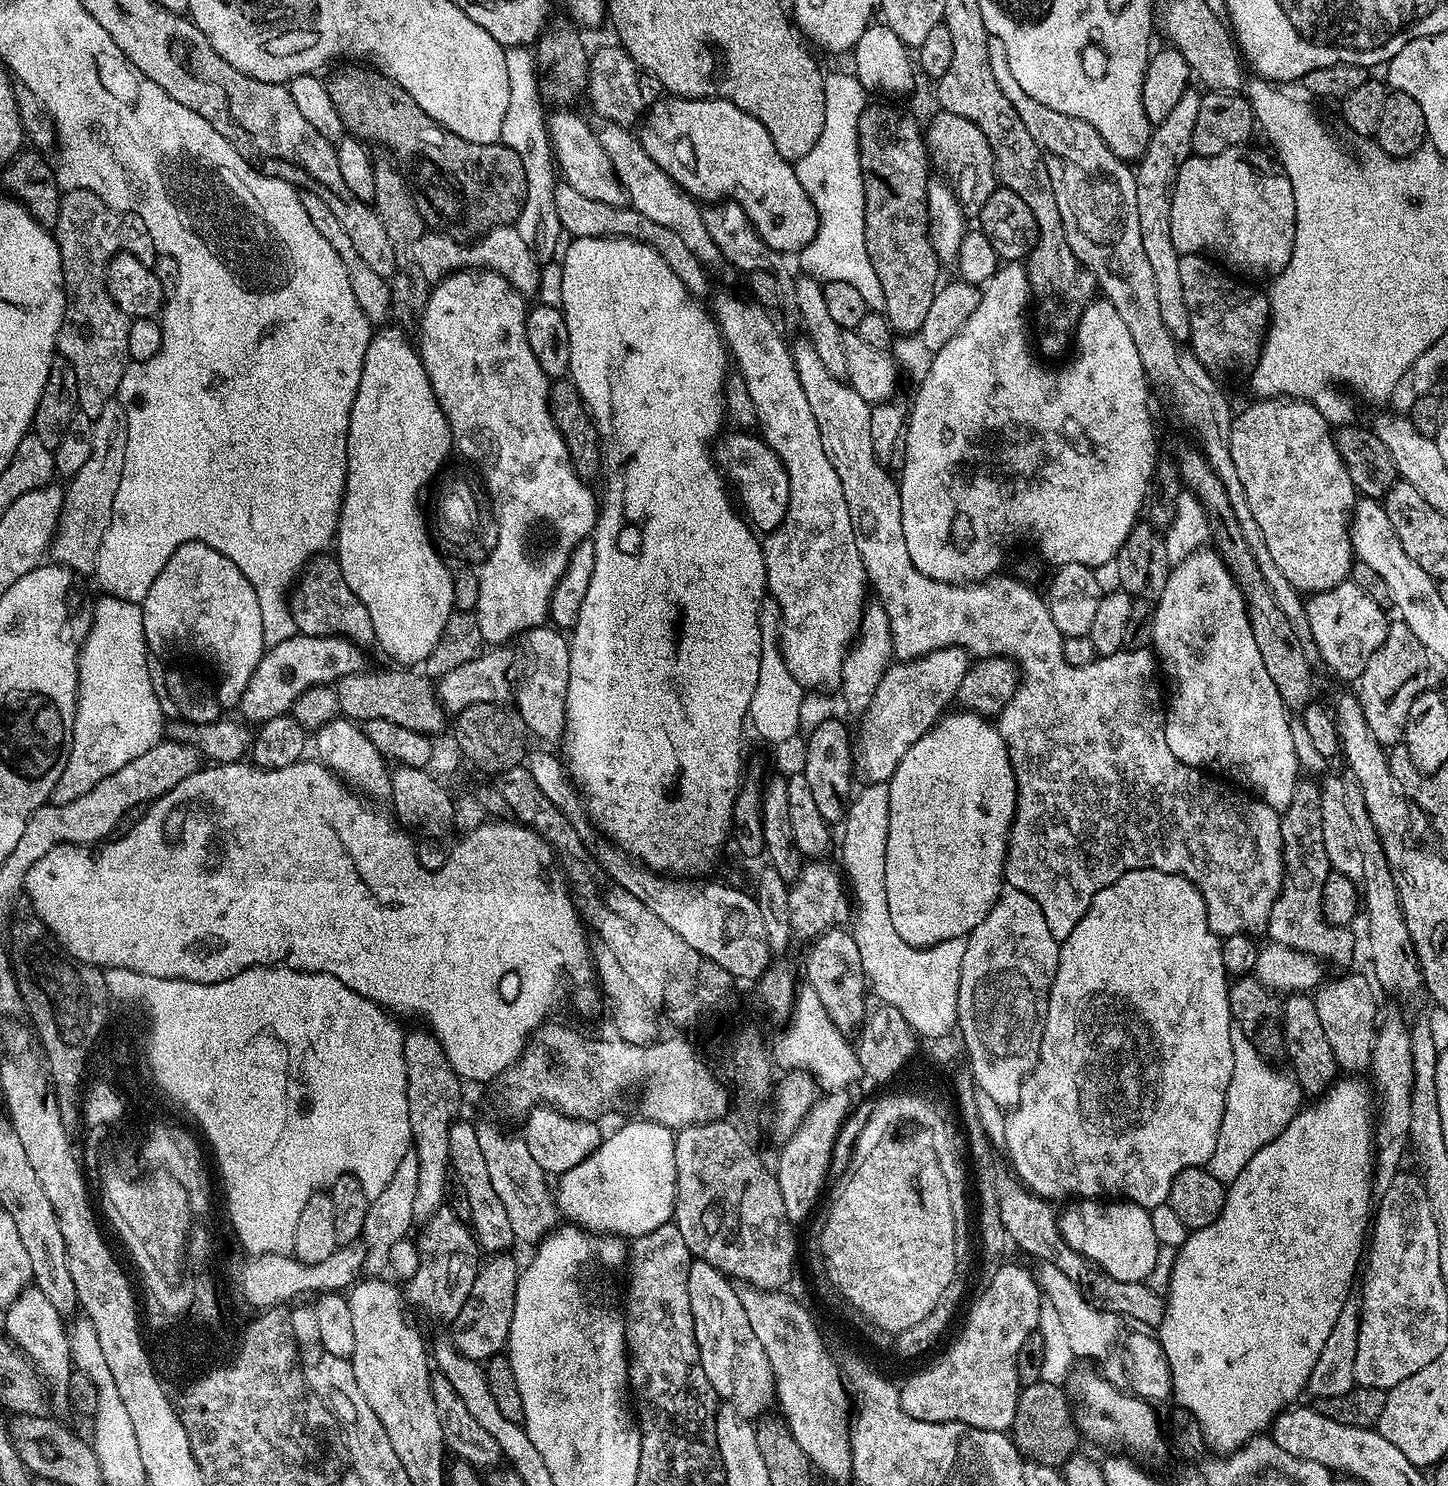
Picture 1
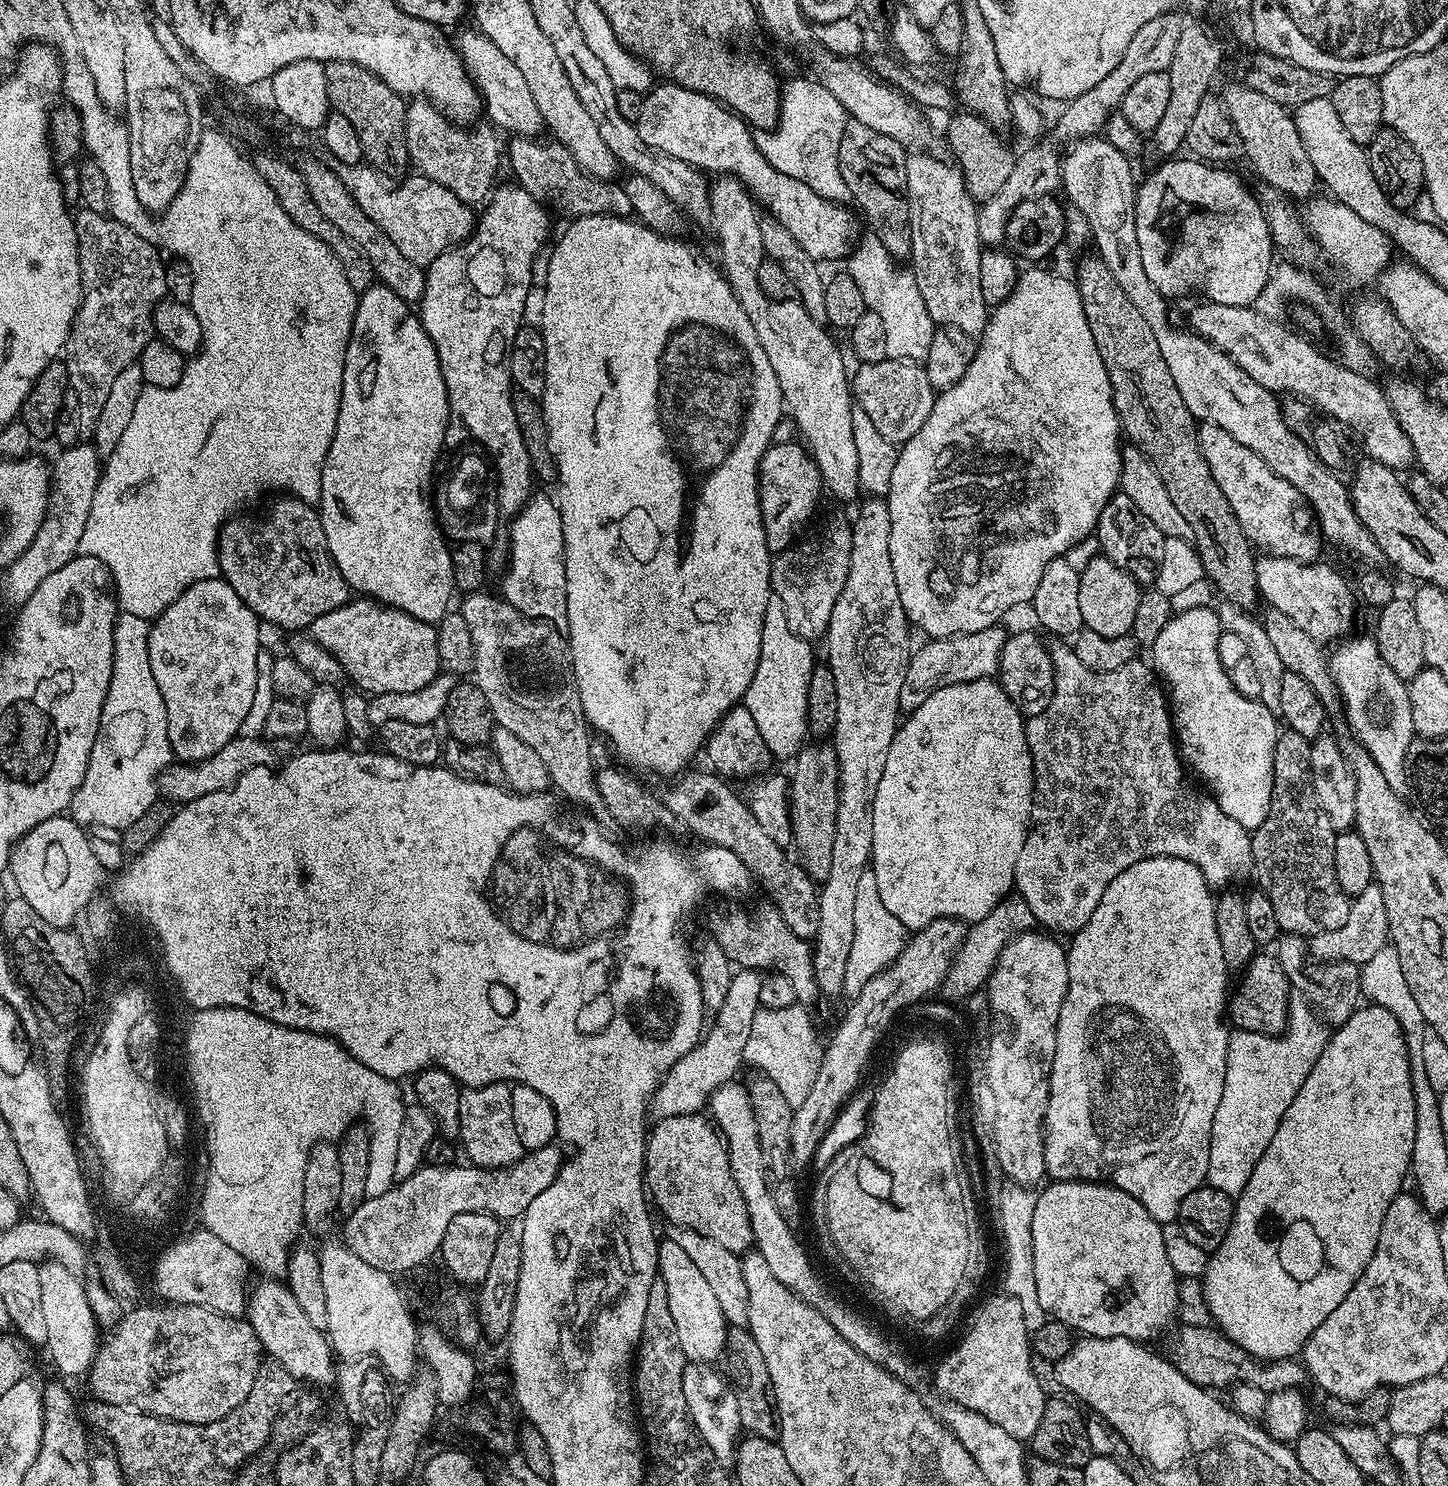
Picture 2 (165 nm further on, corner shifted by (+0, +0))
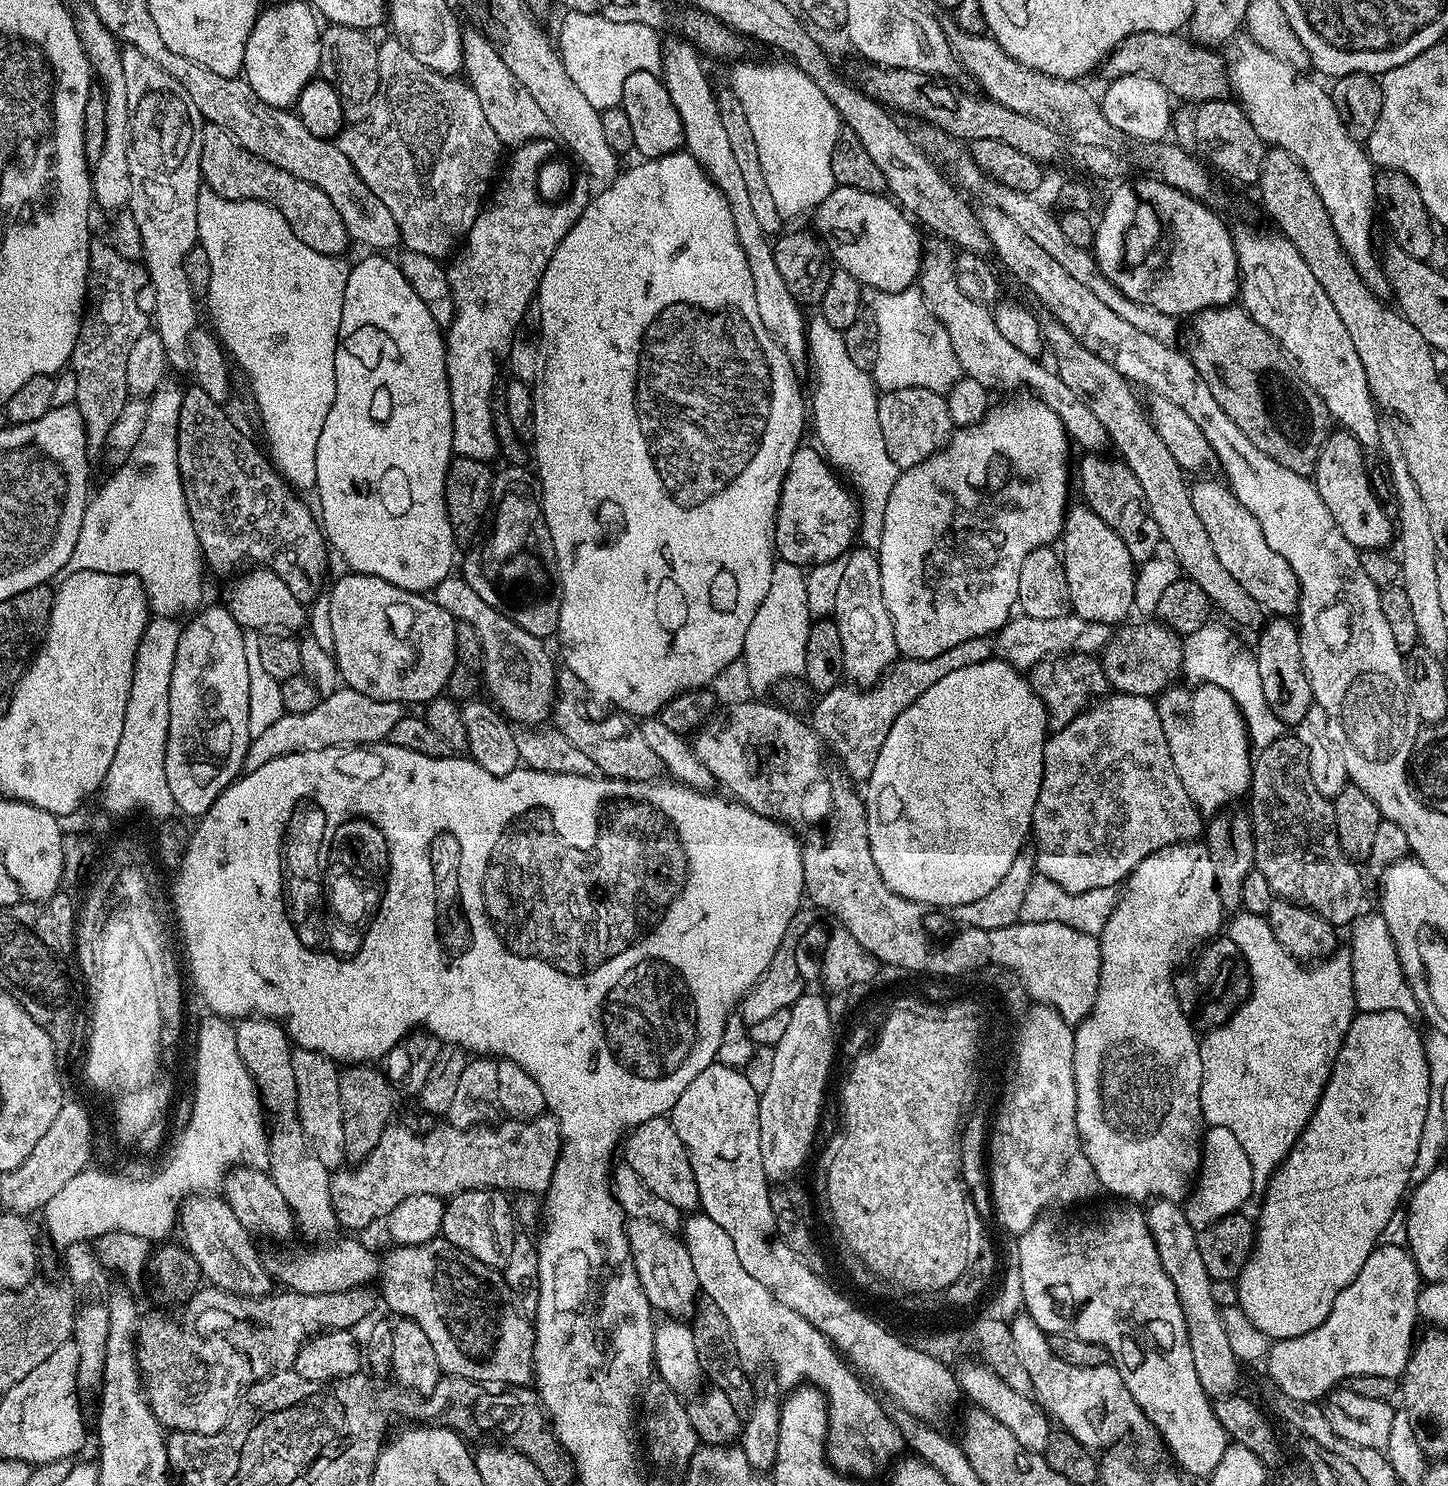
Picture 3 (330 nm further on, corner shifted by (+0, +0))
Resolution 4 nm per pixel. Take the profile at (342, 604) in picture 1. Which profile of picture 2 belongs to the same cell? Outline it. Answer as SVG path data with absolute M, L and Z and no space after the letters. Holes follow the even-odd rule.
M280 494L273 500L276 501L265 519L237 514L220 529L220 541L216 543L220 576L234 586L242 602L246 602L246 606L250 606L253 614L265 625L276 623L287 630L308 630L314 618L322 618L322 614L330 614L330 610L338 610L338 606L348 603L350 589L328 549L319 511L291 494Z

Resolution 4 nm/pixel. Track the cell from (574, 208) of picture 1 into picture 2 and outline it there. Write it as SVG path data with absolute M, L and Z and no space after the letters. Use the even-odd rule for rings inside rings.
M516 136L506 144L506 158L512 162L515 183L526 190L536 201L545 206L565 212L568 218L578 216L623 216L633 215L630 198L623 183L616 180L599 180L586 174L574 162L570 150L551 139Z

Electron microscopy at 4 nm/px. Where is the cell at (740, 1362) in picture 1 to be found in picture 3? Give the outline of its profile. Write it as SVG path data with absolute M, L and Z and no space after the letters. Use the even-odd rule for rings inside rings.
M628 1220L628 1245L632 1251L632 1261L638 1270L642 1290L657 1313L665 1312L668 1318L688 1318L695 1313L700 1283L694 1272L694 1262L690 1262L688 1248L675 1231L645 1220Z

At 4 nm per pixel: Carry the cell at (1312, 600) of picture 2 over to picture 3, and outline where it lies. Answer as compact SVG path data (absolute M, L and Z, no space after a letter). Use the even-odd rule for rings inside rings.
M1200 480L1197 484L1191 485L1190 491L1194 511L1198 513L1202 526L1206 526L1206 534L1210 534L1210 546L1214 546L1214 554L1218 554L1218 562L1222 562L1222 570L1227 570L1245 588L1246 594L1250 594L1250 598L1254 598L1254 602L1260 604L1265 613L1273 617L1291 617L1300 606L1300 583L1294 570L1290 570L1290 562L1286 562L1282 554L1274 554L1274 550L1270 550L1270 542L1266 542L1266 534L1262 534L1262 526L1258 526L1258 518L1254 518L1254 514L1250 514L1250 510L1246 510L1246 506L1238 502L1238 498L1227 483L1217 480Z

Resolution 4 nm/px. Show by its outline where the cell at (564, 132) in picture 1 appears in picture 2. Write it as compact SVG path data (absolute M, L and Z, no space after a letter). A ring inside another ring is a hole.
M471 30L464 32L460 36L458 51L476 84L476 89L480 92L483 111L488 112L488 116L493 120L491 123L497 129L505 128L516 136L531 136L545 131L542 114L538 114L538 105L534 102L534 94L530 94L530 86L526 86L526 78L522 78L522 73L518 71L518 66L490 42L483 32Z

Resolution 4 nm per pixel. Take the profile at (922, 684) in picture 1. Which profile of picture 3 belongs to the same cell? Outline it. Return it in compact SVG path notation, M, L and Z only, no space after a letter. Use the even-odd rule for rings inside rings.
M1021 613L1011 617L995 635L994 652L999 659L1024 672L1049 658L1067 657L1075 652L1099 654L1108 645L1112 634L1109 625L1090 622L1075 614L1062 618L1030 618Z

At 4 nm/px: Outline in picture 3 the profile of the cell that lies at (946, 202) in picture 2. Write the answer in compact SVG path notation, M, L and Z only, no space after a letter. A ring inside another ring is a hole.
M935 241L923 247L920 275L916 284L923 301L926 302L926 308L936 320L942 322L949 335L961 373L989 390L1010 390L1018 385L1028 387L1025 389L1031 395L1046 402L1046 406L1050 406L1050 410L1058 414L1069 437L1075 443L1077 440L1084 447L1085 453L1103 453L1104 447L1107 449L1110 441L1102 422L1094 418L1090 406L1086 406L1086 402L1082 402L1082 398L1078 398L1078 394L1074 394L1074 390L1070 390L1070 386L1066 386L1066 382L1062 382L1062 378L1056 375L1051 367L1043 368L1039 359L1022 354L1016 346L1002 338L997 324L993 321L992 312L985 305L978 304L962 294L956 278L953 251L943 241Z

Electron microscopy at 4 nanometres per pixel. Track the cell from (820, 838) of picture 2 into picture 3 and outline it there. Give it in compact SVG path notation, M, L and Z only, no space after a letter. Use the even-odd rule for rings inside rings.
M979 636L966 638L966 642L958 642L958 646L950 646L950 650L934 658L897 659L875 684L863 690L856 686L837 686L823 693L811 705L811 726L823 740L835 763L844 769L845 776L853 782L867 782L874 770L874 762L878 762L882 742L886 742L886 734L890 734L890 726L894 726L894 718L898 718L898 714L902 714L902 710L909 708L915 700L922 698L922 694L926 694L934 682L946 678L946 674L986 662L993 656L993 641L989 637Z

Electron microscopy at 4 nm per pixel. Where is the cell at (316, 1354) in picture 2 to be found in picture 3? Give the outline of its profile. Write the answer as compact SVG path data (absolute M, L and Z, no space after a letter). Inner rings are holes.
M193 1194L180 1205L178 1213L179 1231L184 1231L183 1247L191 1252L192 1257L198 1262L201 1277L211 1287L221 1288L223 1292L233 1292L235 1296L267 1296L273 1291L274 1281L268 1275L265 1261L260 1260L260 1252L252 1245L254 1236L238 1222L237 1215L230 1208L223 1195L220 1194Z

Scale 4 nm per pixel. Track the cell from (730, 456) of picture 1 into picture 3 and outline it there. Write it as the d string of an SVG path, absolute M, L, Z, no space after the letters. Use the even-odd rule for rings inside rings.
M802 446L790 458L775 508L776 556L799 566L830 562L845 555L853 547L860 525L858 504L849 485L840 484L841 477L833 466L813 448Z

